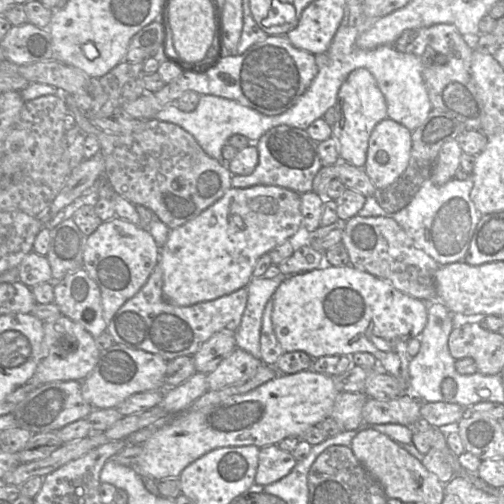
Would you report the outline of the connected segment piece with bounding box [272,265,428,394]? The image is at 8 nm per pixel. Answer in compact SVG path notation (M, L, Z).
M351 265L328 266L291 275L277 288L272 297L272 323L283 351L303 351L317 359L324 356L352 356L368 352L377 359L380 370L397 378L403 385L403 394L410 392L408 342L419 338L428 319L428 304L397 290L386 280L377 278Z

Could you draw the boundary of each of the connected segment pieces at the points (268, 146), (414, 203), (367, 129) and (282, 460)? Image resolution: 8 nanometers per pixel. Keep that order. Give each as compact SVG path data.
M281 125L267 131L257 142L252 143L256 143L258 149L258 164L249 175L232 175L233 188L274 185L299 194L312 191L313 179L322 165L318 155L318 142L314 141L306 130Z
M472 173L470 179L453 178L441 186L427 179L412 201L398 212L387 212L373 196L370 196L366 198L358 215L363 217L383 216L394 219L412 239L414 246L423 250L440 266L462 262L481 217L470 197L473 184Z
M365 68L352 71L342 83L335 103L336 121L332 136L339 145L340 160L363 168L366 163L369 137L374 127L387 118L387 104L374 76Z
M276 444L261 447L255 483L267 485L277 482L288 475L296 463L292 453L280 449Z

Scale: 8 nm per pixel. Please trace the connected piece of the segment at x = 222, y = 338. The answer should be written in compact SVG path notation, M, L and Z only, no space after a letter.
M224 329L213 334L193 354L197 372L209 374L237 348L235 331Z

